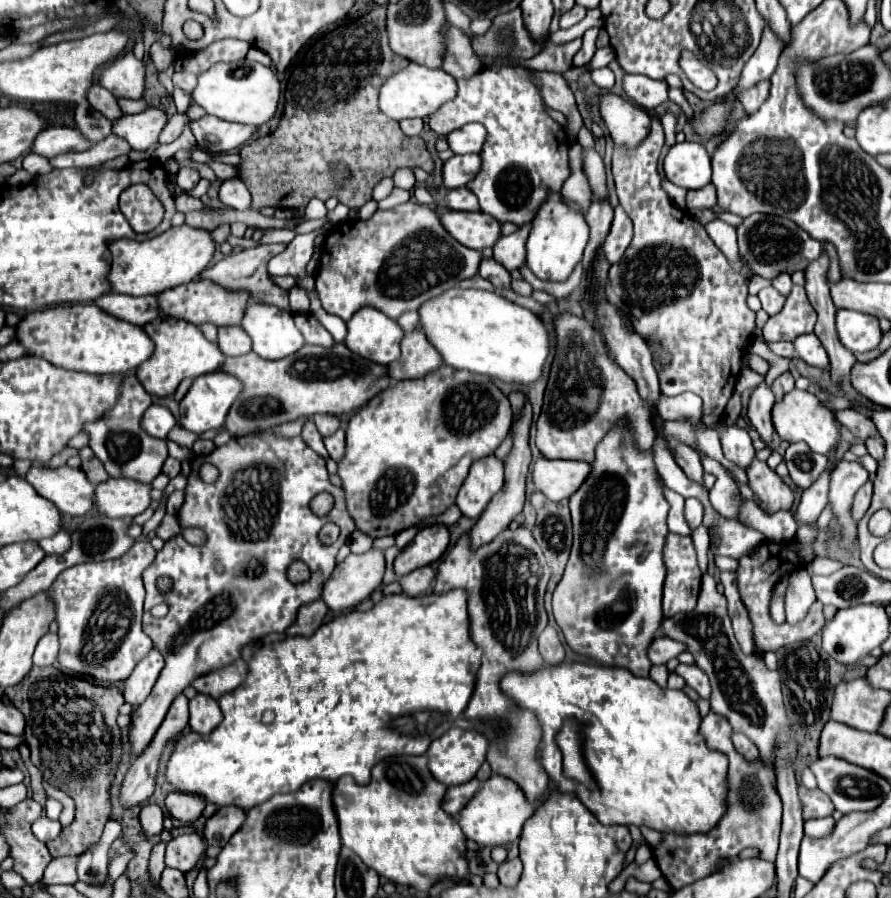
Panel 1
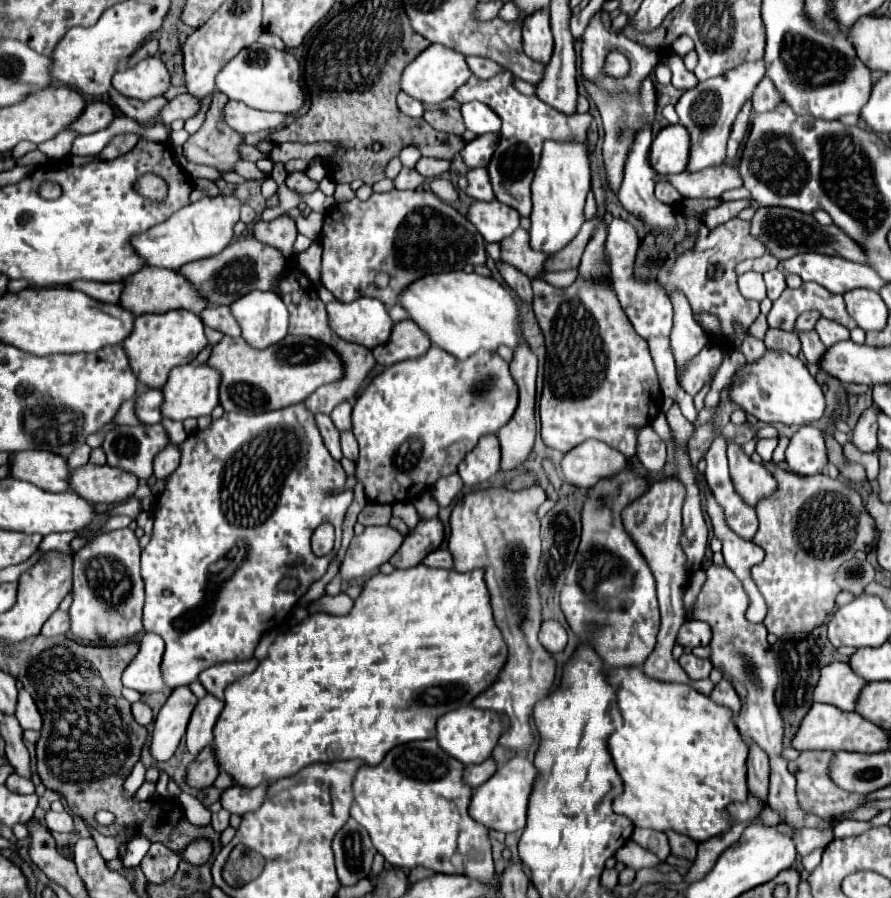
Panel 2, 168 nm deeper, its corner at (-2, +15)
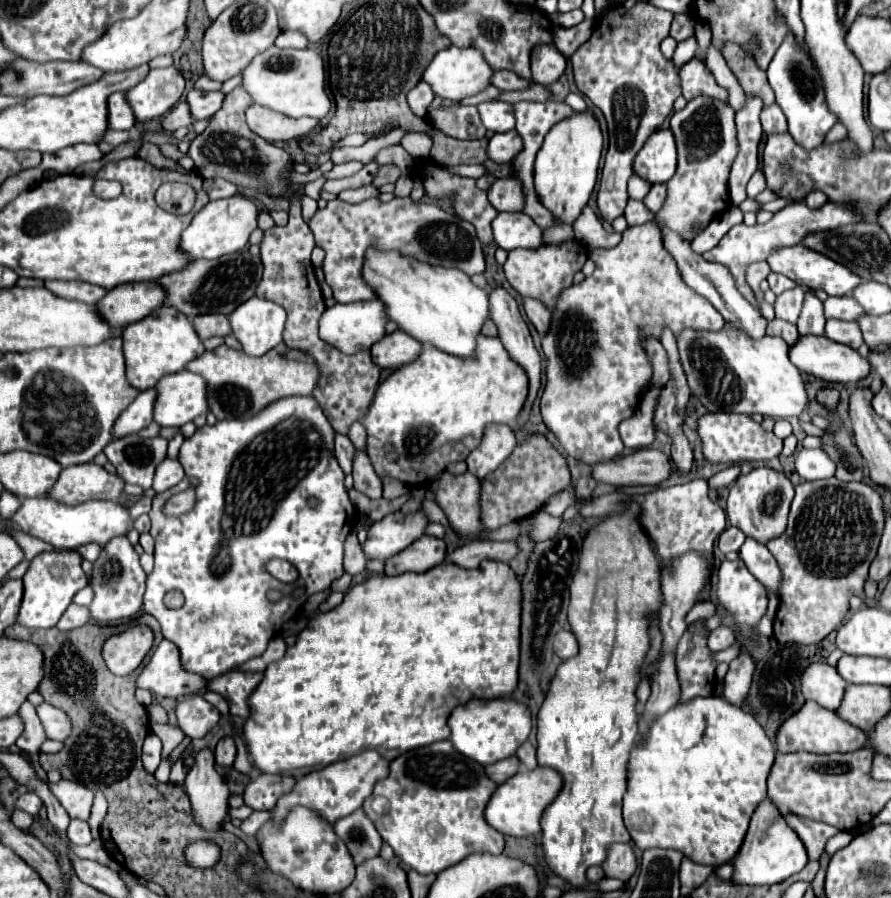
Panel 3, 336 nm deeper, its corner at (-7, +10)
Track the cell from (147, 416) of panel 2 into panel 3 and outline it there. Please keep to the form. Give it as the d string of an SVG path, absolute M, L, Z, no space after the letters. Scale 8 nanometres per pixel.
M144 390L136 396L136 400L120 414L112 428L112 438L124 438L128 434L136 434L142 428L146 428L152 422L152 410L154 410L154 400L156 400L156 390Z

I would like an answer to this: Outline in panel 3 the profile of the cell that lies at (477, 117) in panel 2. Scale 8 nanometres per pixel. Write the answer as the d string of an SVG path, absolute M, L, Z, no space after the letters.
M482 102L478 104L482 122L492 132L508 132L514 130L514 106L510 102Z

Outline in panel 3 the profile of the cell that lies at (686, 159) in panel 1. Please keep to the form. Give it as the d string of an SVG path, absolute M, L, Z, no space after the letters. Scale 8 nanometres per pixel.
M668 128L656 130L634 158L632 170L646 182L668 182L676 170L676 142Z

